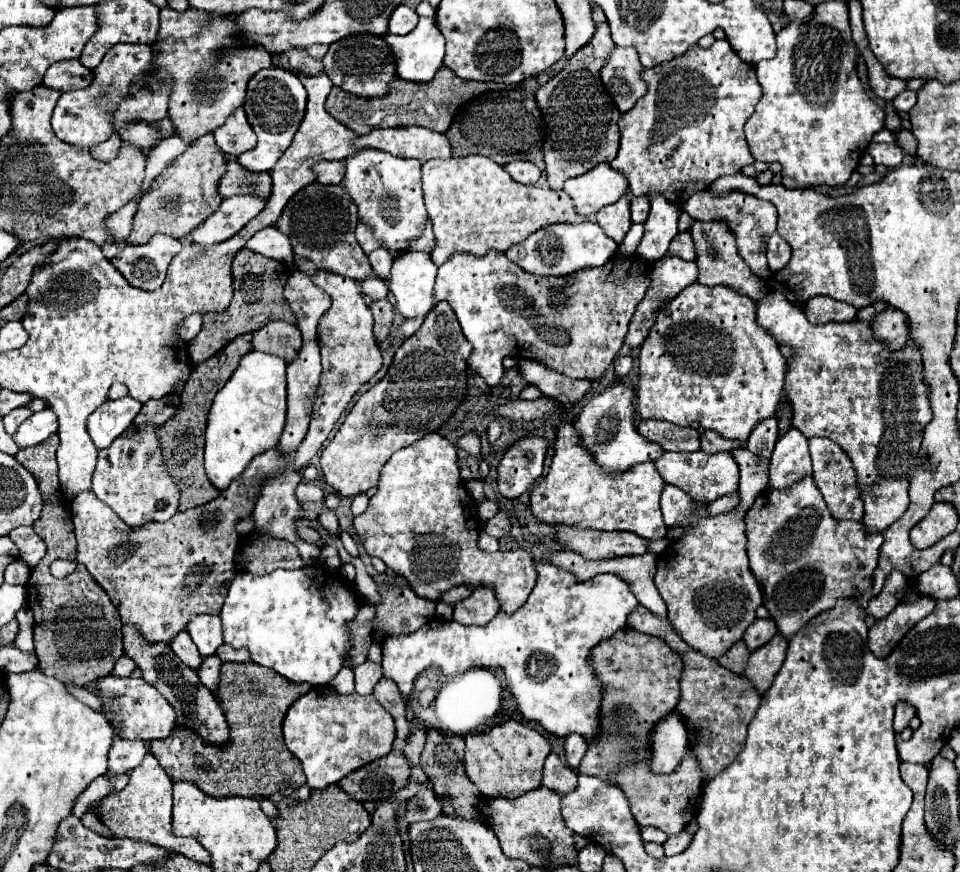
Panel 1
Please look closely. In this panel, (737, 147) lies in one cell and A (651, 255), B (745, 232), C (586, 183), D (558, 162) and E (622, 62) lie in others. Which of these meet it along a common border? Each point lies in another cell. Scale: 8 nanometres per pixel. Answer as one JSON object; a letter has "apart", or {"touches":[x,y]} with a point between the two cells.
{"A":{"touches":[664,196]},"B":{"touches":[692,195]},"C":{"touches":[622,174]},"D":{"touches":[619,138]},"E":{"touches":[642,95]}}

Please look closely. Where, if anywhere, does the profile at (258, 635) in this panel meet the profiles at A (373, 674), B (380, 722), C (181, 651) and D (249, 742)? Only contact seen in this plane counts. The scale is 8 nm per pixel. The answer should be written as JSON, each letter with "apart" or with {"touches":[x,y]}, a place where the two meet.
{"A":{"touches":[354,679]},"B":{"touches":[333,690]},"C":{"touches":[193,642]},"D":{"touches":[281,675]}}

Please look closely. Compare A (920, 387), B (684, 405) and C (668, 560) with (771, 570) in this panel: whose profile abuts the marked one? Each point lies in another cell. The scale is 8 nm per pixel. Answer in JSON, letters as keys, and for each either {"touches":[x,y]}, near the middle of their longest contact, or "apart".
{"A":{"touches":[868,529]},"B":"apart","C":{"touches":[746,549]}}

